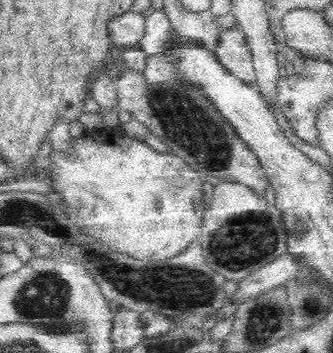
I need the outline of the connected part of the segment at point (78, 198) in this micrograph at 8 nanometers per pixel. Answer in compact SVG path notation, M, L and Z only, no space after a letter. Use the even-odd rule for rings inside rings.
M120 125L87 129L84 138L74 140L71 155L53 151L44 167L49 168L50 163L55 192L62 197L67 217L115 251L135 259L169 259L198 239L205 212L203 176L181 157L158 152L146 142L128 136Z

